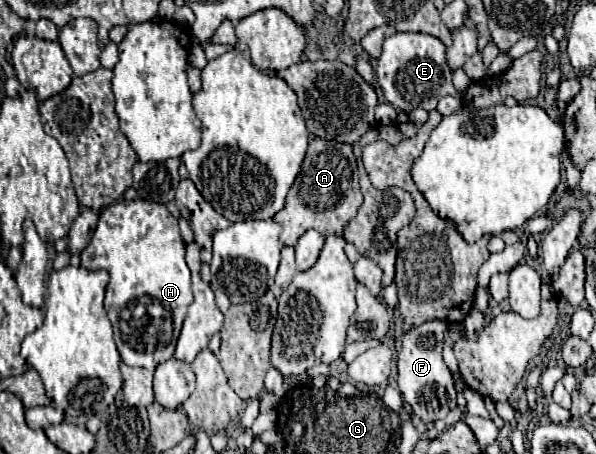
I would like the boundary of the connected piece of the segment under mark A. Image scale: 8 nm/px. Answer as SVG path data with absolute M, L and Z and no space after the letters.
M311 137L307 157L293 187L287 193L285 207L273 217L283 227L281 243L293 247L297 239L309 229L315 229L325 237L331 233L341 233L345 223L357 213L361 199L363 195L359 191L353 147L347 143L329 143L325 139Z

